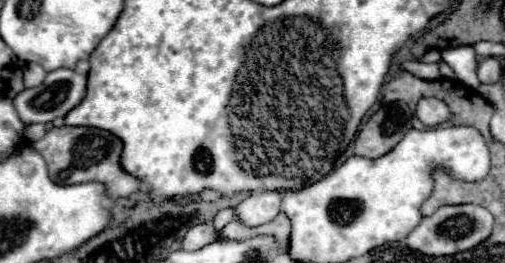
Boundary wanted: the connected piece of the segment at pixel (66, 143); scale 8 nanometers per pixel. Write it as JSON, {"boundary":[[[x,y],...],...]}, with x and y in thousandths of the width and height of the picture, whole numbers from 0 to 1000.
{"boundary":[[[105,483],[101,498],[89,506],[85,529],[61,551],[85,589],[101,681],[117,703],[204,688],[212,703],[212,734],[220,734],[224,757],[251,749],[275,719],[279,688],[267,665],[251,658],[236,620],[244,574],[240,529],[216,498],[188,490],[188,483],[117,483],[117,490]]]}

